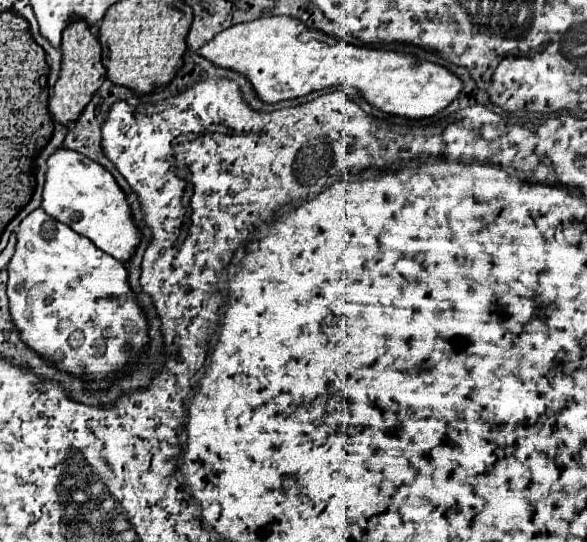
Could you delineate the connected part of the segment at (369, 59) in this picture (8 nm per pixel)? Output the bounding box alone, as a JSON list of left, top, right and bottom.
[198,16,462,120]

